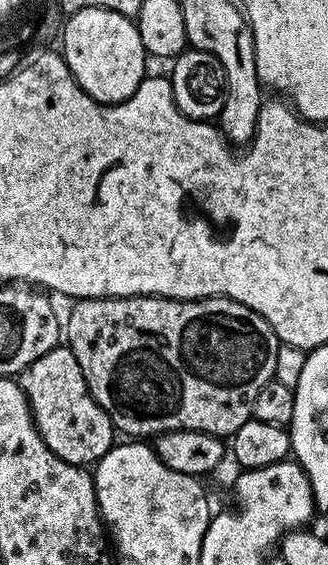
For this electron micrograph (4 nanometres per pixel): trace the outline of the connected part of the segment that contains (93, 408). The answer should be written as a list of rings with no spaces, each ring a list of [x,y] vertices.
[[[60,345],[45,353],[45,357],[37,357],[33,365],[21,372],[17,382],[29,401],[31,416],[45,445],[49,445],[61,461],[86,468],[98,463],[111,450],[117,432],[105,409],[101,409],[93,393],[89,393],[85,373],[81,373],[81,365],[77,365],[77,357],[73,357],[70,347]]]

